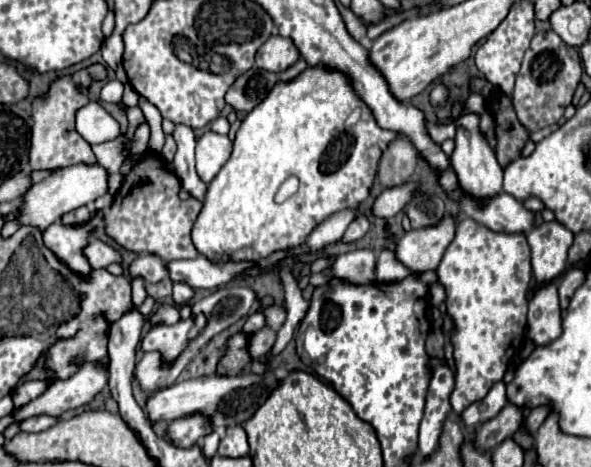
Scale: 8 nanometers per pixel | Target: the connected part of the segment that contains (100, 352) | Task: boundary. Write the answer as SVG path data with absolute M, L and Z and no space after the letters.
M99 318L91 328L79 330L69 340L59 340L49 348L47 366L55 372L55 378L65 380L73 376L81 364L91 360L105 360L107 358L107 332L109 324L105 318Z

